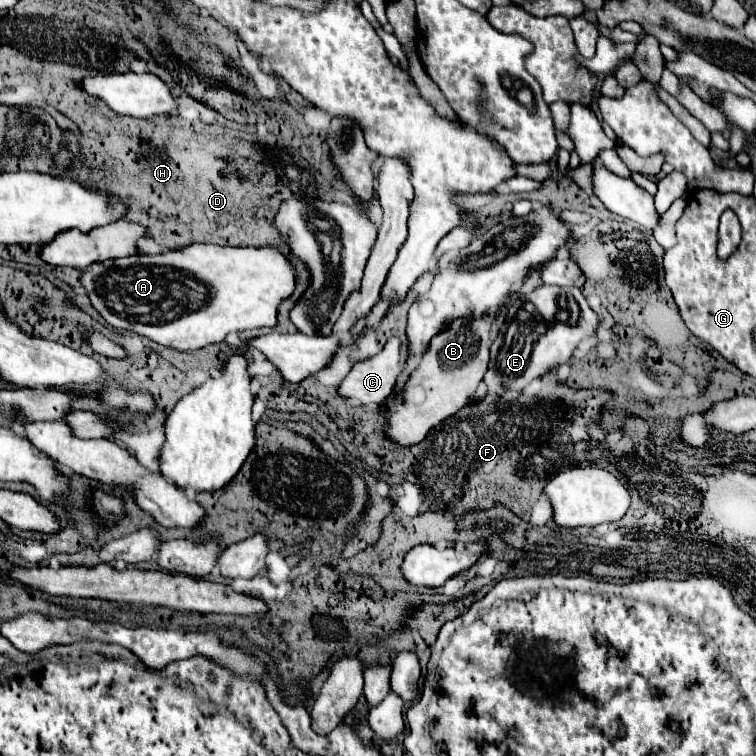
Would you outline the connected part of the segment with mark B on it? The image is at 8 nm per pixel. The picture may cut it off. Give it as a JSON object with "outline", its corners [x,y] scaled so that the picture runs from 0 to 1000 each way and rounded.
{"outline":[[[638,417],[635,422],[603,422],[571,448],[534,515],[529,515],[524,525],[513,530],[511,575],[519,583],[532,591],[556,586],[571,565],[606,546],[622,530],[640,499],[640,491],[646,488],[651,425],[653,419],[646,417]]]}

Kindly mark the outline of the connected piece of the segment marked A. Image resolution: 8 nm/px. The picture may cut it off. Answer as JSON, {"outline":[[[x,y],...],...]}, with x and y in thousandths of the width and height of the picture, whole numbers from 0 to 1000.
{"outline":[[[257,321],[238,332],[217,337],[177,337],[167,343],[146,343],[124,348],[108,364],[122,403],[153,435],[180,438],[212,456],[238,464],[259,464],[280,454],[291,454],[302,440],[365,433],[368,409],[392,380],[392,353],[362,327],[291,327]]]}

